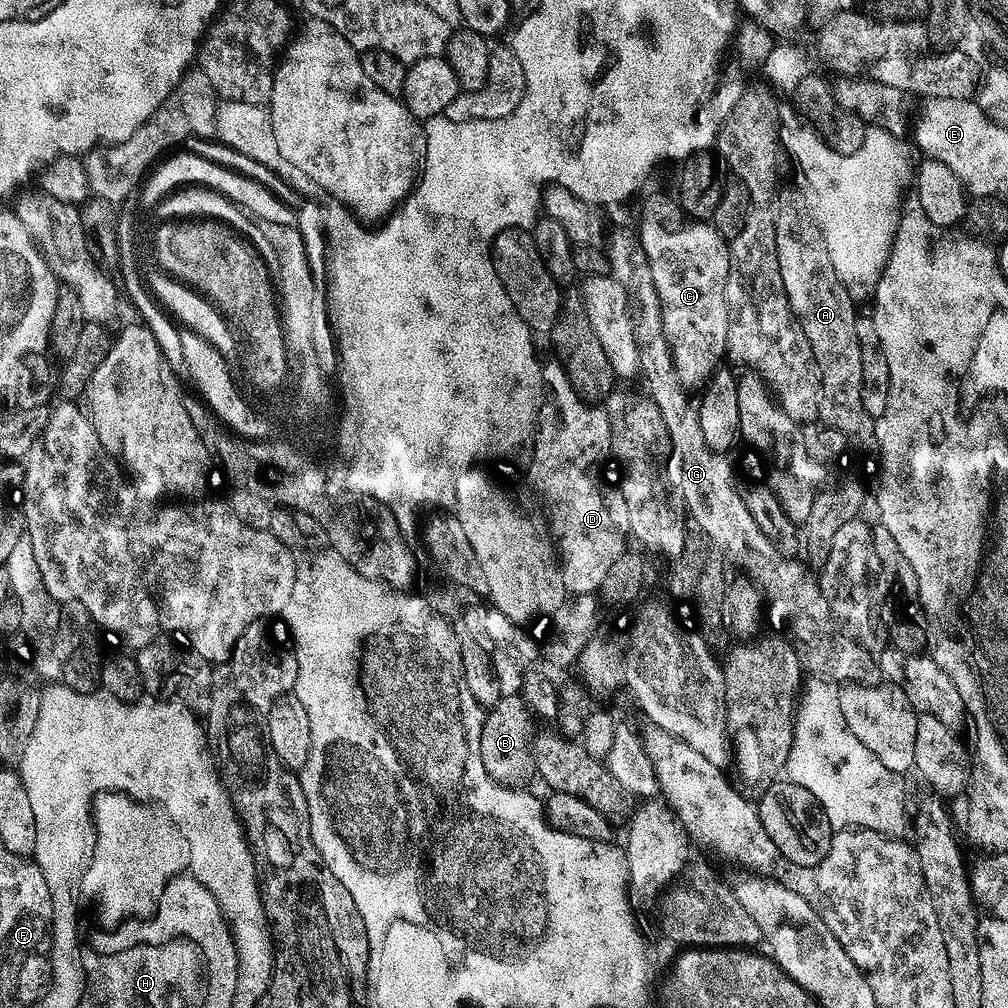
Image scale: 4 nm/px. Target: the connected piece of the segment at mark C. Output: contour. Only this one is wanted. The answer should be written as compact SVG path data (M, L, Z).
M652 200L645 206L640 220L638 244L648 259L654 290L658 290L662 306L662 330L672 351L674 366L680 381L686 386L693 386L696 383L699 385L711 373L714 363L719 361L720 355L725 355L728 347L728 311L724 287L728 277L729 241L719 236L711 223L689 222L679 207L669 200Z

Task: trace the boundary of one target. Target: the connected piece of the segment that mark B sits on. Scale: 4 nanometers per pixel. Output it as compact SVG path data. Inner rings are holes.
M501 695L495 704L487 709L484 724L480 727L480 753L482 766L486 766L486 774L492 780L505 786L521 786L528 779L533 779L534 765L532 762L532 722L530 709L524 703L523 695Z

